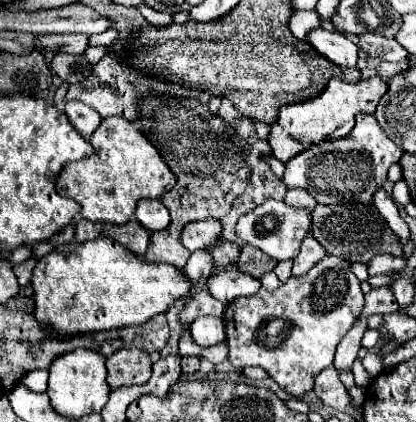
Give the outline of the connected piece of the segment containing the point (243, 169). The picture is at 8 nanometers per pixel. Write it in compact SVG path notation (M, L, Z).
M149 93L141 99L139 109L141 131L153 143L153 147L157 147L177 179L175 187L161 197L163 205L171 213L171 223L165 231L151 233L145 259L147 263L169 263L183 269L191 253L181 245L181 229L199 219L223 219L229 213L235 197L245 191L249 183L249 167L241 155L243 147L233 141L235 129L217 113L211 113L207 105L189 97Z

